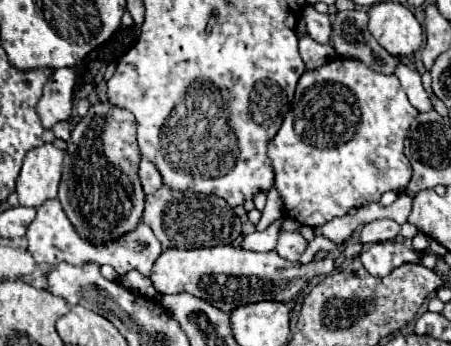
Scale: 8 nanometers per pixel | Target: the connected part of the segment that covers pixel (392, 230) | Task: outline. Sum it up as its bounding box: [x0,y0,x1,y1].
[359,219,401,243]

